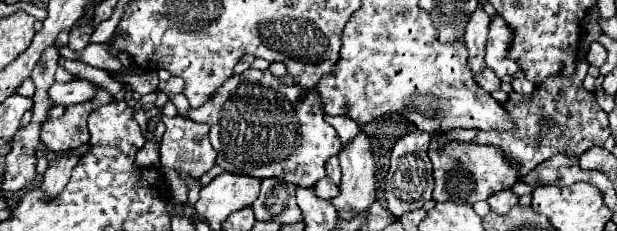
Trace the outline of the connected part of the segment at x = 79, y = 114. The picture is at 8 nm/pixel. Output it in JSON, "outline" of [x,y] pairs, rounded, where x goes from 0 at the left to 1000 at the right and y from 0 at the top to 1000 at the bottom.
{"outline":[[[152,372],[152,381],[159,381],[159,416],[152,416],[152,433],[143,433],[139,450],[110,459],[97,511],[78,511],[75,528],[68,528],[65,606],[78,641],[110,649],[110,641],[139,623],[146,606],[146,580],[139,554],[139,519],[143,519],[146,485],[152,485],[152,468],[159,468],[165,450],[178,450],[178,433],[185,433],[182,407],[172,398],[165,372]]]}

